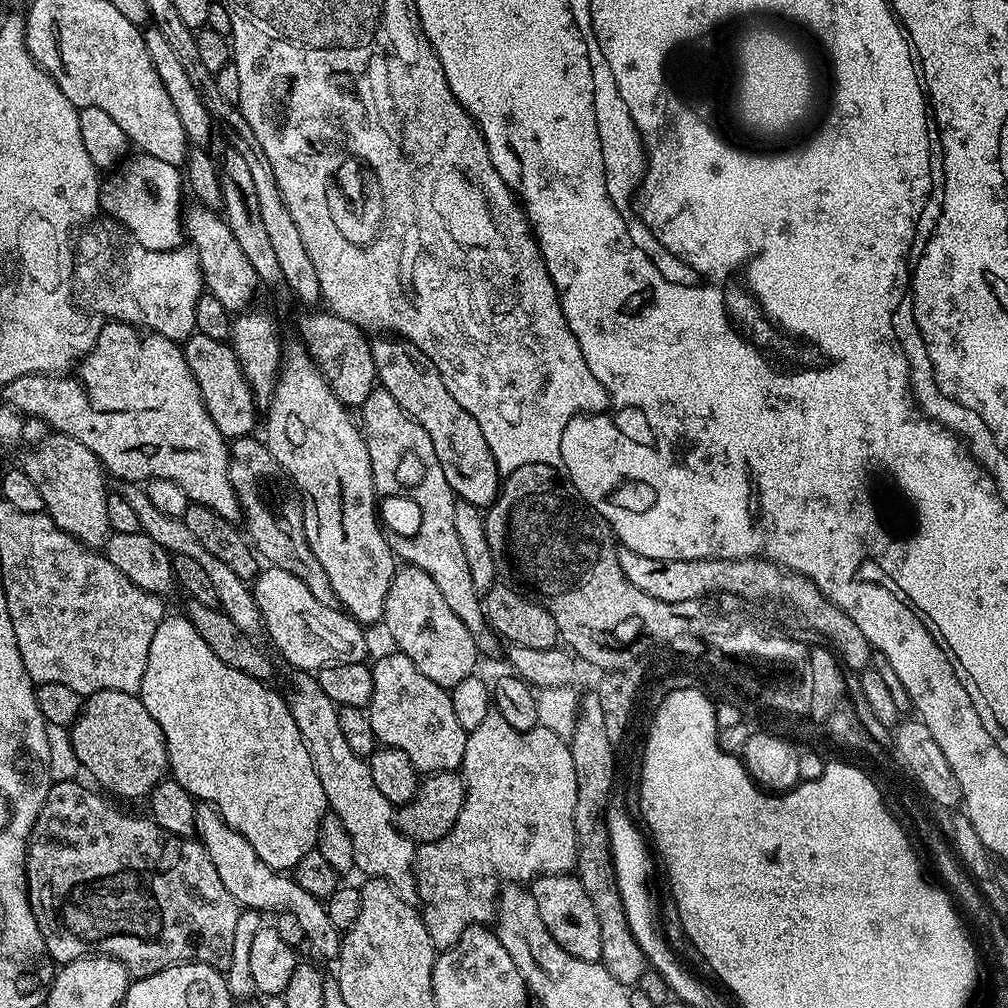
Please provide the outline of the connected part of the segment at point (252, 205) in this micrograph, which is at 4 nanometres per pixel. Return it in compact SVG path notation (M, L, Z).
M231 146L225 147L224 157L219 157L218 167L222 186L222 202L224 203L222 215L224 221L230 226L230 234L234 234L239 248L242 249L242 254L246 254L246 259L250 261L250 266L254 266L254 274L258 274L261 285L265 289L273 288L282 299L291 301L293 294L284 284L282 269L278 266L278 258L274 255L266 226L262 223L258 194L254 191L250 169L246 166L242 154L235 152Z

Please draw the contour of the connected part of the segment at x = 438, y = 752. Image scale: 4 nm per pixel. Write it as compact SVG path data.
M392 650L389 656L380 656L376 664L371 665L374 678L374 694L367 706L370 726L374 726L374 734L381 745L402 750L410 762L414 762L416 771L421 774L433 772L456 772L463 765L466 754L466 738L468 733L458 723L458 717L454 715L454 706L449 689L438 686L438 682L430 682L426 674L422 674L398 650Z

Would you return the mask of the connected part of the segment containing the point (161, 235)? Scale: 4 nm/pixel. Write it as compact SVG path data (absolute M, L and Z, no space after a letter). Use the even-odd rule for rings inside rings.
M141 152L131 158L129 157L117 169L118 174L101 181L101 209L112 215L109 217L127 229L137 242L146 247L146 250L165 252L181 247L184 242L184 206L181 206L184 180L179 167Z

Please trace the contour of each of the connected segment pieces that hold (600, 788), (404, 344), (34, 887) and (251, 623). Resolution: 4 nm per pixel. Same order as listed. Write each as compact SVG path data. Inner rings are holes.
M599 695L584 696L579 701L576 725L570 737L570 747L574 758L574 774L578 802L574 802L574 834L576 835L576 866L574 874L586 886L594 914L598 914L598 934L602 938L599 963L618 982L625 986L635 985L646 971L646 961L641 947L630 932L626 920L626 910L622 906L618 882L615 880L614 862L611 858L610 836L607 833L608 800L614 791L616 780L616 752L614 741L606 734L606 718L602 718L602 702Z
M384 334L381 337L381 340L378 338L372 340L372 353L379 387L385 388L394 397L394 402L398 402L402 410L411 414L418 422L418 426L422 426L422 430L430 434L430 442L434 442L434 454L438 454L438 466L442 466L442 474L446 474L446 482L450 482L452 491L457 497L470 502L475 508L487 509L500 493L502 474L494 462L494 454L490 454L490 446L486 446L486 438L482 438L482 430L478 422L474 422L474 418L466 414L466 410L462 410L458 402L454 402L454 394L446 390L446 382L442 382L442 374L438 374L438 370L424 359L422 350L418 350L418 346L392 334Z
M75 778L53 783L52 789L46 794L46 802L42 802L42 810L38 810L38 818L28 839L28 857L24 863L24 873L28 879L28 901L34 910L34 918L38 922L38 930L42 934L48 955L60 966L81 960L84 956L112 956L126 965L129 973L136 978L166 970L175 964L205 964L221 970L228 968L230 958L234 958L234 929L238 926L242 909L236 903L234 894L230 894L230 890L222 886L222 878L218 878L218 870L214 870L214 862L210 862L199 839L168 833L151 818L143 820L140 816L127 816L111 804L113 801L107 795L99 791L91 792L79 782Z
M124 482L119 487L119 495L124 496L126 502L130 502L130 506L133 507L134 514L138 514L140 531L145 532L150 538L154 538L154 542L158 542L158 546L162 546L170 554L193 558L195 562L200 563L202 570L206 570L206 574L209 575L214 590L217 591L220 610L228 615L230 622L234 622L234 626L238 626L238 630L242 630L242 634L253 638L259 637L262 632L260 611L255 591L250 587L249 581L238 578L238 574L234 574L234 570L229 570L227 565L206 550L205 546L198 542L198 538L194 538L194 534L190 534L190 530L186 530L181 517L174 516L171 512L159 512L156 509L156 501L145 489L144 492L140 489L143 487L139 483Z

